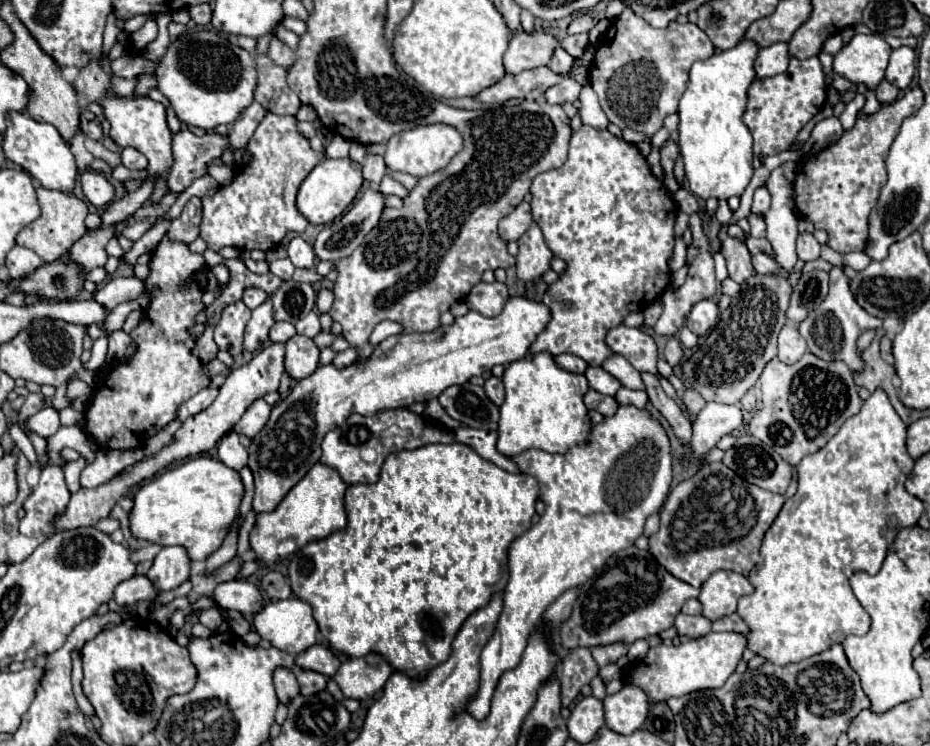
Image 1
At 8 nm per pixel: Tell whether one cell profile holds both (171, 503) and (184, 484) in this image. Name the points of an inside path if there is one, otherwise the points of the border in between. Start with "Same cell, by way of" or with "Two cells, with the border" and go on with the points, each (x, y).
Same cell, by way of (177, 507)

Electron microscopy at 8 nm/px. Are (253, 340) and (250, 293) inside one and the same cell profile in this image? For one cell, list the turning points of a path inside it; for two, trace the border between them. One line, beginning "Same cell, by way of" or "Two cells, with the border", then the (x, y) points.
Two cells, with the border (252, 310), (255, 310), (257, 307), (259, 307), (259, 305), (261, 305), (261, 303), (264, 303), (268, 298), (270, 298)

